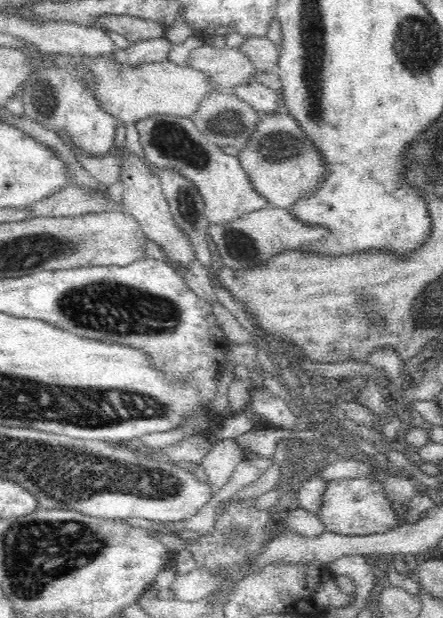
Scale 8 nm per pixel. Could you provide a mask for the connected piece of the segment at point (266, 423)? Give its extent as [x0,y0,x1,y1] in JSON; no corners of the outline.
[243,388,300,431]

